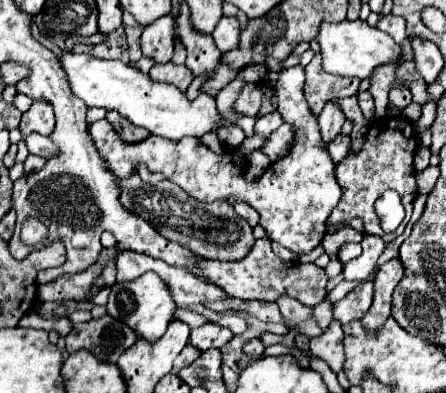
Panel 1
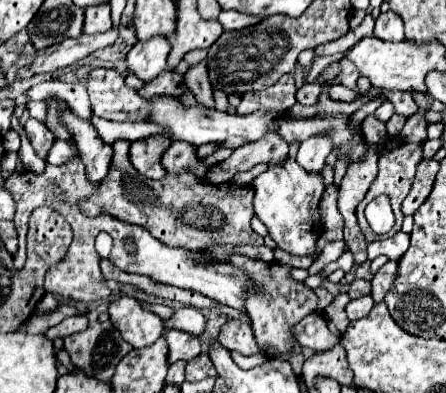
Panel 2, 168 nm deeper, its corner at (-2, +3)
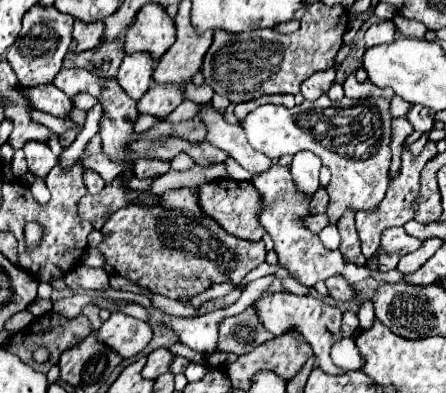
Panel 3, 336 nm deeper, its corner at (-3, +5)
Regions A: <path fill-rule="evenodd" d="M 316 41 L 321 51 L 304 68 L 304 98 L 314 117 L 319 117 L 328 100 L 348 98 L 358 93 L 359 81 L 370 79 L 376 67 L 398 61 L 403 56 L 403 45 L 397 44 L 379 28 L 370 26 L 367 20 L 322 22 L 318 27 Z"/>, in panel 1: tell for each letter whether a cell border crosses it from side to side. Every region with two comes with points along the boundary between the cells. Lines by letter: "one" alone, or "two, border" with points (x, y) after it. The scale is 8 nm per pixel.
A: two, border (320, 52), (321, 65), (326, 71), (355, 76), (359, 80)

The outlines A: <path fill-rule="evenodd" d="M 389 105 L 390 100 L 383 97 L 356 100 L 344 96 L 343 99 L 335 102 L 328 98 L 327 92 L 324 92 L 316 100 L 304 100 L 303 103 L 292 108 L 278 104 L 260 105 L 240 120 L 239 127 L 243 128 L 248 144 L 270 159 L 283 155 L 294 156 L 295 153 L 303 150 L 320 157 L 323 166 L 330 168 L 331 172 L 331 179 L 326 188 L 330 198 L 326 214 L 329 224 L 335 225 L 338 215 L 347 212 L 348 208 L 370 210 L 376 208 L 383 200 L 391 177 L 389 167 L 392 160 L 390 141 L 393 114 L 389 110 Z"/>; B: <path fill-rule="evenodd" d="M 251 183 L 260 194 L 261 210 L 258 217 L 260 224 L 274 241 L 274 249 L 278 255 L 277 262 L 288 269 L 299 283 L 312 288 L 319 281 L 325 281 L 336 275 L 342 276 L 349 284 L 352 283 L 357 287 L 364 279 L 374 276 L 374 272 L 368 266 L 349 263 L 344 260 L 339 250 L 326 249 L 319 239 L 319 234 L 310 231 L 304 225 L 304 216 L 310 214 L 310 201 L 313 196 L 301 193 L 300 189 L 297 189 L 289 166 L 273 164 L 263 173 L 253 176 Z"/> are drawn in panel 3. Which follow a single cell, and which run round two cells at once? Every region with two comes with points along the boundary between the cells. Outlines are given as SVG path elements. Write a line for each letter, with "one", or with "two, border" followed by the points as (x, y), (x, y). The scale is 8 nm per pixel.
A: one
B: one

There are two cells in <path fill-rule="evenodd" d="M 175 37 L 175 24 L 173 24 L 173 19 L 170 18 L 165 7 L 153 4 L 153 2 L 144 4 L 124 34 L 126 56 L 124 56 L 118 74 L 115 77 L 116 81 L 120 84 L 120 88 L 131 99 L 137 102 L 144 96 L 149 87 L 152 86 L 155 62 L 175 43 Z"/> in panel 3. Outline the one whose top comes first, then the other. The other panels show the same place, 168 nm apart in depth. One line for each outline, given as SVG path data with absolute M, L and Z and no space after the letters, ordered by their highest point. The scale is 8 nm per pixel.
M149 2L132 20L125 32L126 54L148 52L154 60L160 59L175 43L176 28L165 7Z
M148 52L126 54L115 79L134 101L140 100L153 84L154 57Z

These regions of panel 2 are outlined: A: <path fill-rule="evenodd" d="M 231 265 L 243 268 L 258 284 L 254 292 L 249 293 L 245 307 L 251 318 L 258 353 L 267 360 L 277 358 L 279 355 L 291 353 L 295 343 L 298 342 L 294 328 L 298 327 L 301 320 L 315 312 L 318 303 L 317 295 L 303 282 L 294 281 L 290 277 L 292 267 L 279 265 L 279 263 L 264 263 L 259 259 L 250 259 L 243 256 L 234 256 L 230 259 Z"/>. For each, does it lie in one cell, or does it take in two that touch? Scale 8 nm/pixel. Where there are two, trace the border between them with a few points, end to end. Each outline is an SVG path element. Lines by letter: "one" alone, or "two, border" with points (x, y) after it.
A: one

